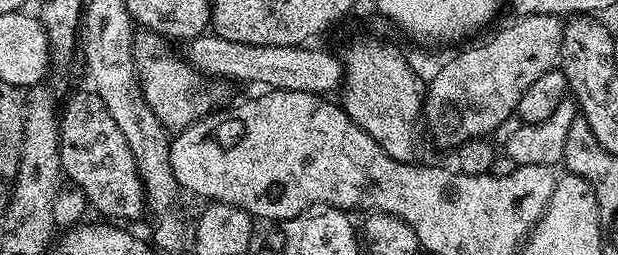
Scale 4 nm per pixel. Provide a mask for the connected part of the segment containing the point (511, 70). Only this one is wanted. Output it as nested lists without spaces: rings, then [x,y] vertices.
[[[521,16],[508,28],[476,48],[459,52],[425,88],[423,120],[426,131],[446,150],[468,140],[487,138],[501,122],[516,115],[521,94],[559,64],[564,21],[558,16]]]

